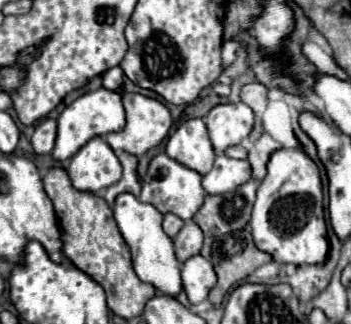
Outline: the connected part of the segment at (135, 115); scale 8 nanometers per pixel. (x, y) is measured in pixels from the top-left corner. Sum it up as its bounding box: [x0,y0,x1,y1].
[105,91,173,155]

